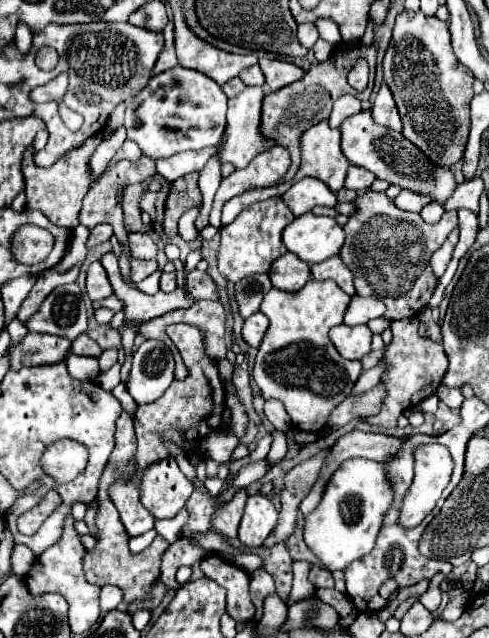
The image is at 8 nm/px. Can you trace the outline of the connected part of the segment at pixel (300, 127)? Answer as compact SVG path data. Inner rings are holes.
M347 43L335 45L331 57L329 57L327 61L323 61L323 63L311 65L311 69L305 73L305 77L303 77L301 81L297 81L297 83L285 87L285 89L279 89L277 93L267 93L267 95L265 95L265 101L263 101L263 123L261 123L261 125L263 125L263 133L265 133L267 137L273 137L273 141L277 141L277 145L281 143L281 145L283 145L285 149L289 149L289 153L291 153L291 167L289 167L289 171L285 173L285 177L283 177L281 181L293 179L293 175L295 175L297 169L299 169L299 159L301 159L301 147L299 147L299 143L301 143L301 135L303 135L309 127L313 127L313 125L325 121L325 119L329 117L329 113L331 113L333 103L335 103L341 95L349 93L349 95L357 97L359 101L367 101L367 99L369 99L371 89L373 89L373 77L369 79L369 87L367 87L363 93L359 93L359 91L355 91L353 87L349 87L349 83L347 83L347 73L349 73L351 65L353 65L359 57L365 57L365 59L369 61L369 65L375 65L375 59L377 59L377 45L375 45L375 43L371 43L371 45L361 45L361 43L357 43L357 45L359 45L359 47L349 47Z

